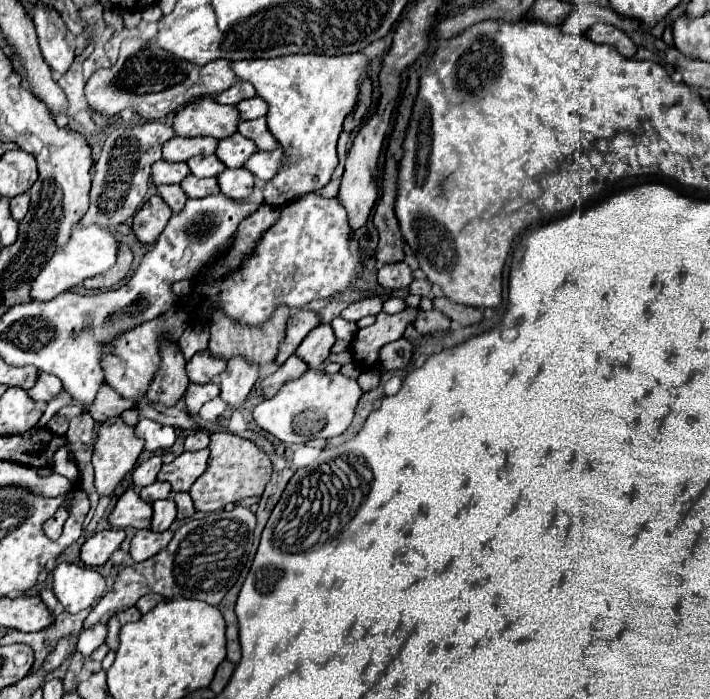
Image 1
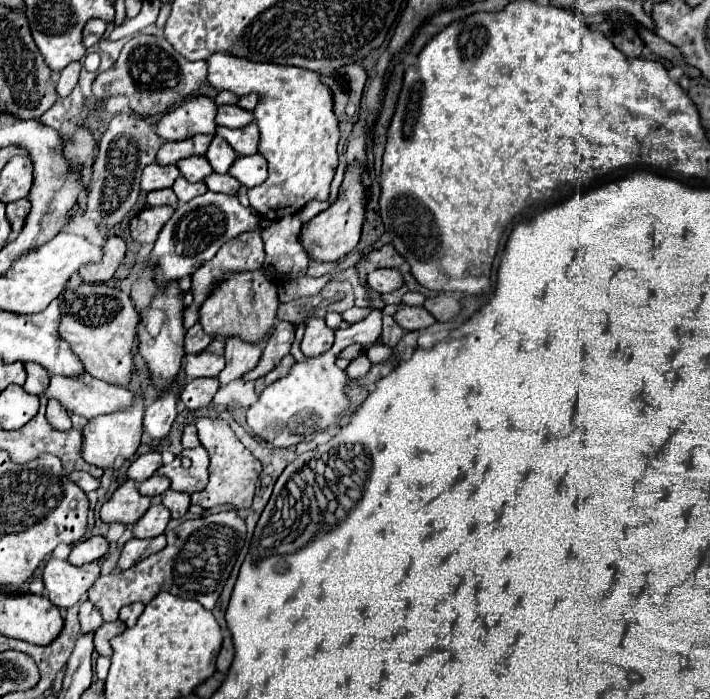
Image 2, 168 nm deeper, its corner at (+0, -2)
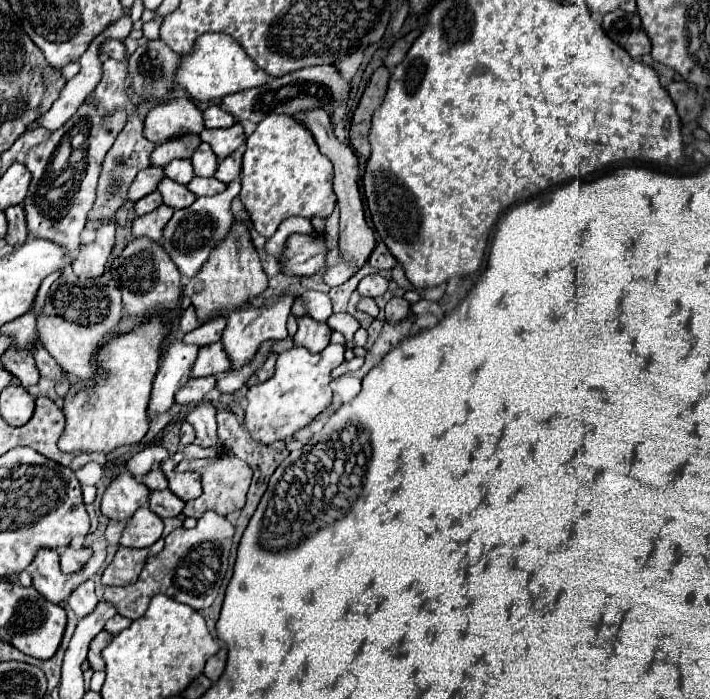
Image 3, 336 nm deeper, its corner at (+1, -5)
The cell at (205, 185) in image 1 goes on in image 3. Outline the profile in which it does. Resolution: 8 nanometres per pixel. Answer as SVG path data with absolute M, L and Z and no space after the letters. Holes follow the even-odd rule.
M169 178L161 180L161 184L159 184L157 190L163 194L163 202L167 206L175 208L175 210L185 208L185 206L191 206L197 200L197 196L193 196L193 192L189 192L187 186L177 184L175 180L169 180Z

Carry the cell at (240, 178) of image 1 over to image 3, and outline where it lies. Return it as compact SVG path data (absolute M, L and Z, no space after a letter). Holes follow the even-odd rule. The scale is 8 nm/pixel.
M195 176L195 178L187 184L187 188L189 188L193 194L197 194L197 196L215 196L215 194L223 192L223 190L227 188L227 184L221 182L221 180L217 180L217 178L199 178L199 176Z

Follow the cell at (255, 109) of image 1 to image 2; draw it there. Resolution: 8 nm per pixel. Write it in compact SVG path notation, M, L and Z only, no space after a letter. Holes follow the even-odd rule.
M220 105L216 113L216 125L224 127L242 127L248 125L252 119L254 115L250 111L240 109L238 105Z

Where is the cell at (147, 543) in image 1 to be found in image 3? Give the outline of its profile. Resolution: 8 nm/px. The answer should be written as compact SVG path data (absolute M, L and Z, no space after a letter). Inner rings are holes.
M157 540L153 546L147 548L125 548L119 546L113 562L105 568L103 576L101 576L101 584L115 584L115 586L127 586L137 582L137 576L141 574L147 558L159 554L163 550L163 540Z

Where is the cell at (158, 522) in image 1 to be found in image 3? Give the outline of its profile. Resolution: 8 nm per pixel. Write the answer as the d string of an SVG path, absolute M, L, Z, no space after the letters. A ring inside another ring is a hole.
M139 508L127 522L121 544L131 548L145 548L157 542L161 538L161 532L163 532L163 520L149 508Z

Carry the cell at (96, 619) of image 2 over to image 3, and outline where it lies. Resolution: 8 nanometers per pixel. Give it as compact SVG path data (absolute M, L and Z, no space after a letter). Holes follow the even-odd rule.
M93 580L83 582L67 600L67 604L71 606L71 610L77 614L77 618L81 616L89 616L89 612L93 612L93 608L97 606L97 594L95 594L95 586Z

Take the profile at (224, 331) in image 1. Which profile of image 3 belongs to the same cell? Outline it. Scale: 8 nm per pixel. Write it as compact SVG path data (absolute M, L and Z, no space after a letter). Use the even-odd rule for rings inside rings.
M235 220L233 230L227 234L227 238L213 250L209 260L203 264L203 268L187 282L183 288L183 296L191 298L191 304L197 310L199 322L209 322L219 316L227 316L229 312L237 308L249 306L251 298L257 298L267 288L267 274L261 268L259 256L255 246L249 238L249 228Z

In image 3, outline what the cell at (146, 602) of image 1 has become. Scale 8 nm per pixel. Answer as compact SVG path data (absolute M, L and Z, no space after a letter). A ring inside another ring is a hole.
M115 614L115 616L105 624L105 630L113 632L113 634L119 634L121 630L125 630L125 628L129 628L129 626L131 626L131 620L129 620L129 618L123 618L123 616Z

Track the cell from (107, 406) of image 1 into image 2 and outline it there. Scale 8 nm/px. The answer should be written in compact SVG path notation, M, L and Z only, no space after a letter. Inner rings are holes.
M82 373L76 377L52 375L46 397L58 399L66 411L92 419L104 413L126 409L132 403L134 393L120 385L110 385L90 377L88 373Z

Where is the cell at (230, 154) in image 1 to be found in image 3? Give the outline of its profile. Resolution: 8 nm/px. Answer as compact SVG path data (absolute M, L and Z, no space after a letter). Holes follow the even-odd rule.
M201 144L201 148L197 148L197 152L191 156L191 162L197 176L215 176L219 158L209 148L209 144Z

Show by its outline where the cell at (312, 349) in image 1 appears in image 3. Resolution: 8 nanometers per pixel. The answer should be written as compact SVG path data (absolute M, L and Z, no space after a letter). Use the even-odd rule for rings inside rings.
M301 316L297 318L299 330L293 336L297 346L305 346L309 352L319 354L323 352L325 346L329 346L329 338L331 338L331 328L323 322L313 320L311 316Z

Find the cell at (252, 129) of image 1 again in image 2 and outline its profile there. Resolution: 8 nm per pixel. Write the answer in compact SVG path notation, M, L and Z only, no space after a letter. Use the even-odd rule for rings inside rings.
M248 123L246 127L240 129L216 127L216 135L226 139L238 157L254 153L254 145L258 145L258 127L254 123Z

